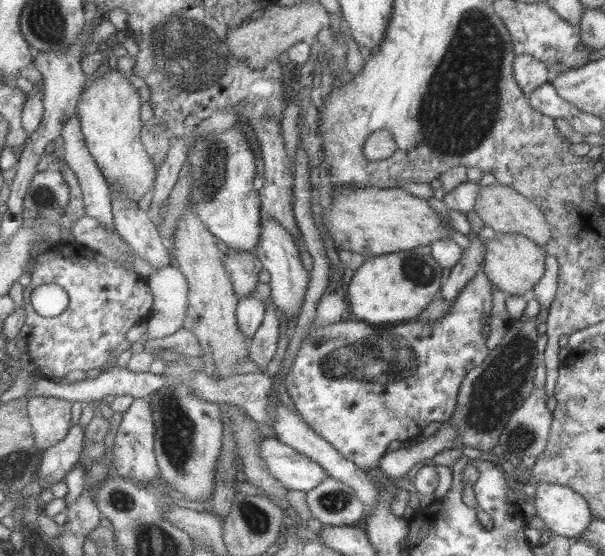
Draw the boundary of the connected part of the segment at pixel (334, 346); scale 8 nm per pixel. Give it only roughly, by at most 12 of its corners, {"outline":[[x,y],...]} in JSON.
{"outline":[[479,270],[433,321],[311,330],[300,414],[369,472],[490,352]]}

